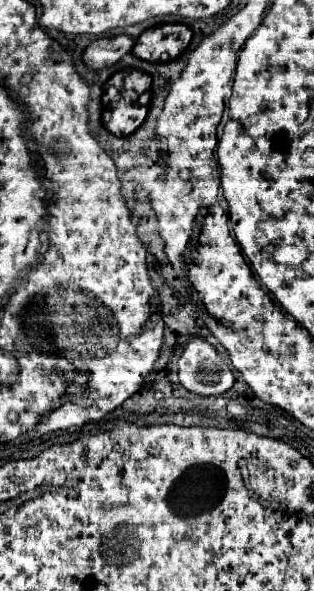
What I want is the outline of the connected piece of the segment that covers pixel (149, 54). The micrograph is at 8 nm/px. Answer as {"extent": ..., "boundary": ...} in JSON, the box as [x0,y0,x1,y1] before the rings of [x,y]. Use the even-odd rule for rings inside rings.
{"extent":[130,23,192,63],"boundary":[[[166,23],[152,29],[146,29],[134,43],[130,51],[138,59],[150,63],[168,63],[176,61],[188,47],[192,31],[182,23]]]}

